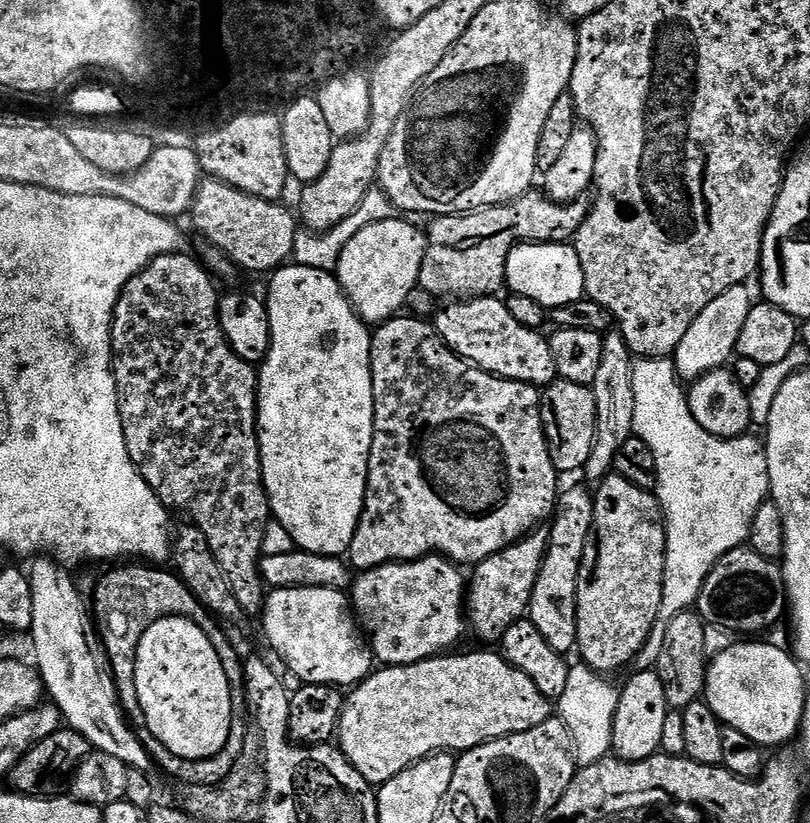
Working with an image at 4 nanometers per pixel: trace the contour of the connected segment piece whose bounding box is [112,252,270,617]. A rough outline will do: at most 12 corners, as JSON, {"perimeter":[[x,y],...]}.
{"perimeter":[[205,265],[112,312],[126,450],[259,617],[258,372]]}

